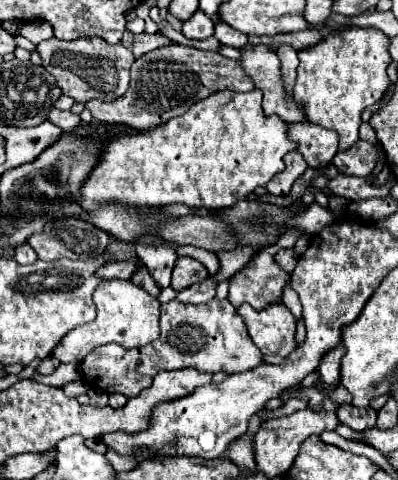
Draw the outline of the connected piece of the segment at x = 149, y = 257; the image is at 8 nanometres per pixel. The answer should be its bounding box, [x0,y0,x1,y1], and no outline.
[136,244,178,288]

